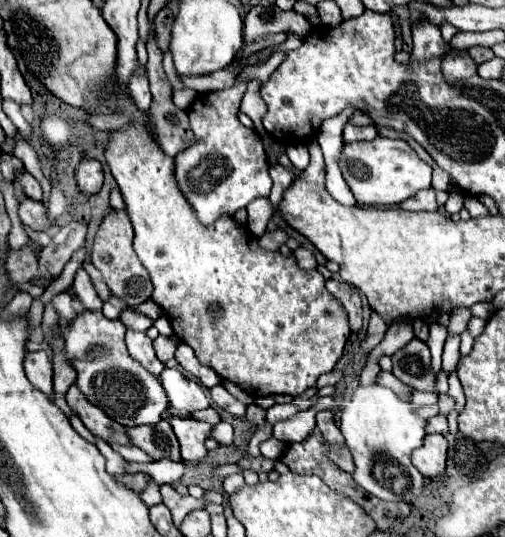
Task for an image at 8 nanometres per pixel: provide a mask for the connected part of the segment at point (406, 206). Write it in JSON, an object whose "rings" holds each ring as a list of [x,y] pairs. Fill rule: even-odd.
{"rings":[[[427,188],[427,190],[417,192],[415,196],[403,200],[403,202],[401,202],[401,208],[403,208],[403,210],[411,210],[411,212],[419,212],[419,210],[435,212],[435,210],[439,208],[439,204],[437,204],[437,200],[435,200],[435,190],[433,190],[433,188]]]}

